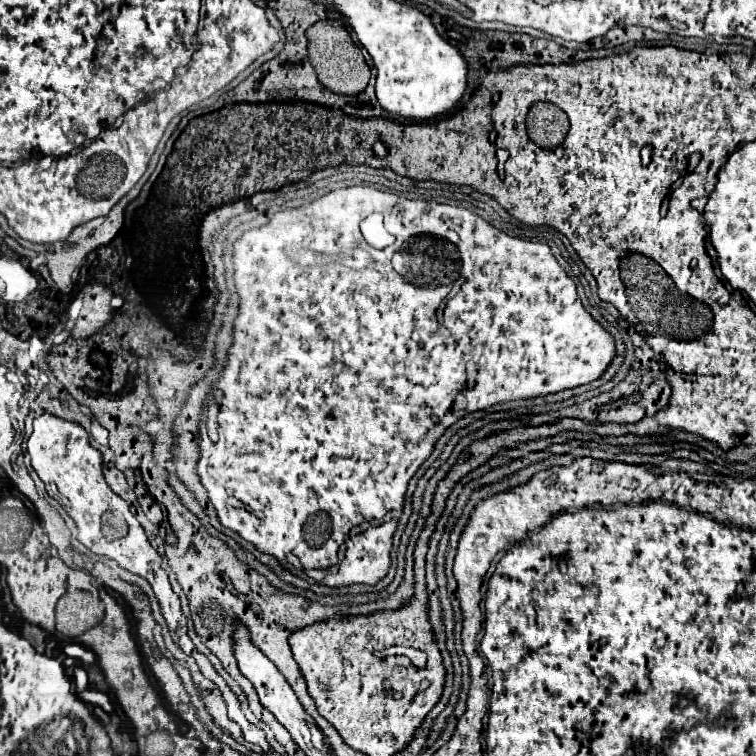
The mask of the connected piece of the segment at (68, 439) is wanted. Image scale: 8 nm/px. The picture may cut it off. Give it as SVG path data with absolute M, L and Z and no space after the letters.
M43 414L39 418L33 420L33 434L29 436L27 442L27 452L31 456L31 464L33 470L37 472L37 476L45 482L45 490L51 498L57 500L57 496L63 498L63 508L65 512L73 518L73 522L79 528L79 536L77 540L87 546L93 554L101 554L107 556L111 560L115 560L123 570L137 574L141 578L145 578L153 592L155 598L159 602L161 614L169 626L171 636L175 638L177 646L187 654L193 656L197 660L197 666L201 670L201 674L205 678L209 678L211 682L217 684L217 688L223 694L223 700L227 704L227 716L237 722L241 726L243 738L247 742L253 742L257 746L263 748L263 752L269 750L267 742L265 742L265 734L263 730L259 730L257 726L251 726L245 718L245 714L239 708L237 696L231 692L231 688L227 686L227 682L215 672L215 668L211 666L211 662L197 652L195 644L191 642L191 638L187 636L187 618L181 614L181 604L177 594L171 590L167 572L161 570L161 556L155 552L155 548L149 544L141 524L135 520L135 516L129 510L129 504L125 500L121 500L107 484L103 478L103 470L101 470L101 452L91 448L89 444L89 436L85 434L85 430L75 424L75 422L67 422L63 418L57 418L53 414Z

